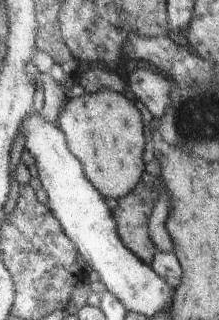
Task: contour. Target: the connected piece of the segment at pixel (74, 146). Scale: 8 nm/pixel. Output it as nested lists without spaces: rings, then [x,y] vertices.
[[[100,89],[96,93],[85,93],[78,99],[70,97],[56,123],[66,135],[70,153],[79,159],[86,179],[103,195],[104,198],[122,199],[126,197],[142,179],[146,163],[142,159],[144,135],[142,135],[142,117],[134,103],[120,93],[110,89]]]

